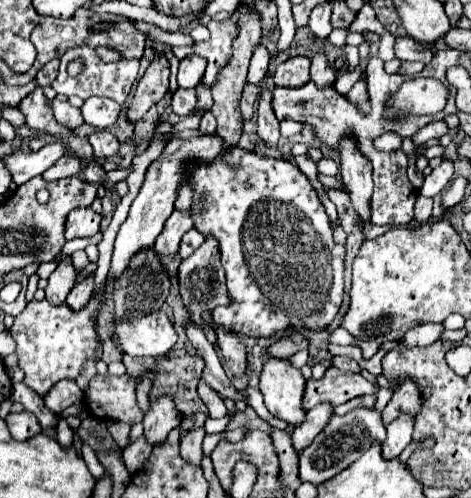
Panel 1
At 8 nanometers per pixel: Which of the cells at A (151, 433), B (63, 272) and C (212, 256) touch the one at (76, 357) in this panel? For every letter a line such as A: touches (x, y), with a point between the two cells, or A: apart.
A: apart
B: touches (53, 304)
C: apart

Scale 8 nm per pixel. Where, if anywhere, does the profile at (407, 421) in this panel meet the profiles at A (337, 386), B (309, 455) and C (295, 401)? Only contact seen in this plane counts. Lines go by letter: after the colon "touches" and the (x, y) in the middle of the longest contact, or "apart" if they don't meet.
A: apart
B: touches (385, 435)
C: apart

